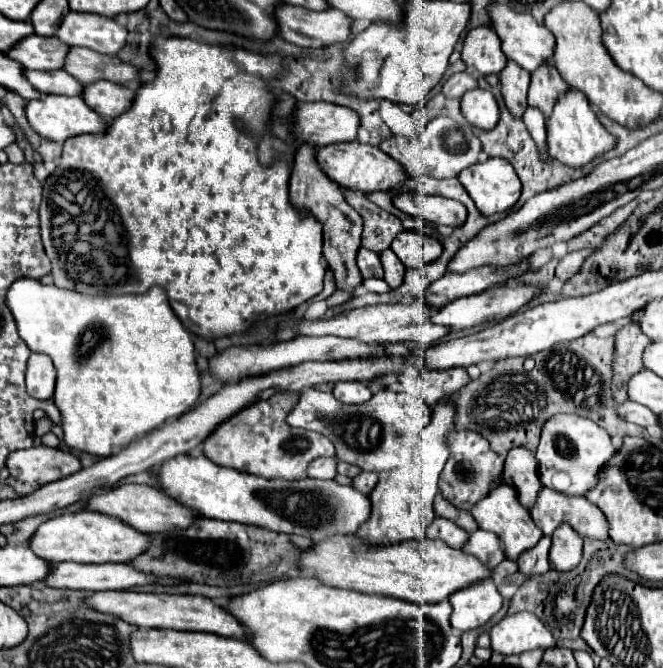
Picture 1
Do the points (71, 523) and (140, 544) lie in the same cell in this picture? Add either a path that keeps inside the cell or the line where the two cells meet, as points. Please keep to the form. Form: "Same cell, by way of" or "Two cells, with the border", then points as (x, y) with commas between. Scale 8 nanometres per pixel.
Same cell, by way of (92, 540)

